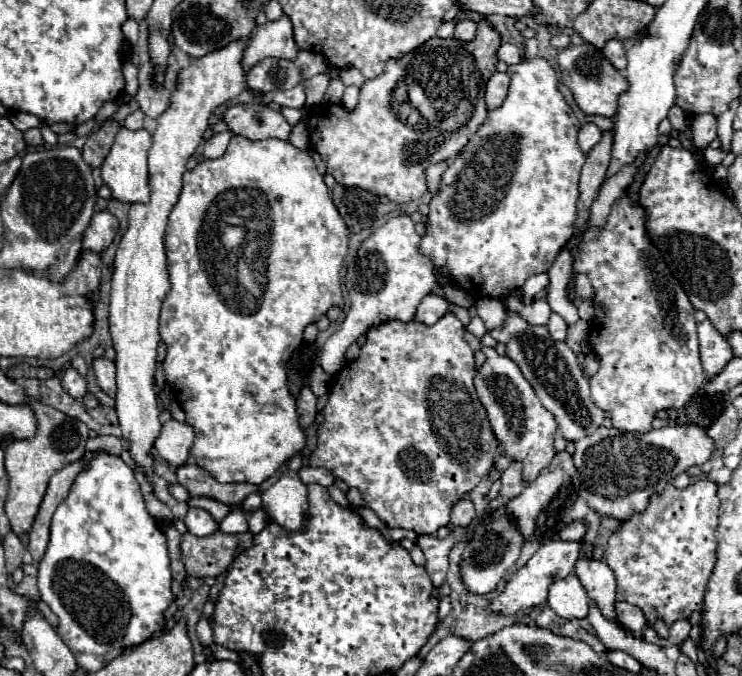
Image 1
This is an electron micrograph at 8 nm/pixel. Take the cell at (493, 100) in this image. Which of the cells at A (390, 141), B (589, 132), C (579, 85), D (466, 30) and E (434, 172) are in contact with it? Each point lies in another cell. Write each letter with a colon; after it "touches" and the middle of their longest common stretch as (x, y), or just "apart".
A: touches (485, 91)
B: apart
C: apart
D: apart
E: apart

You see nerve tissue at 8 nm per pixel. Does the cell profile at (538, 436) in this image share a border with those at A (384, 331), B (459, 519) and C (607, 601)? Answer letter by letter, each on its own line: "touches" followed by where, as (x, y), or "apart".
A: touches (485, 411)
B: apart
C: apart

